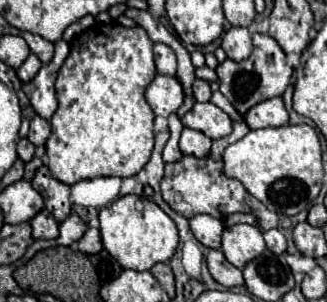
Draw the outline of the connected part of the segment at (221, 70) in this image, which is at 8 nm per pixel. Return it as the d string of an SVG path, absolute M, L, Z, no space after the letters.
M253 33L253 53L245 61L231 61L225 59L217 69L219 75L219 91L235 105L235 109L243 115L247 109L259 101L267 101L271 97L281 97L283 91L289 85L293 69L287 67L285 63L285 53L279 49L277 41L271 39L269 35Z

